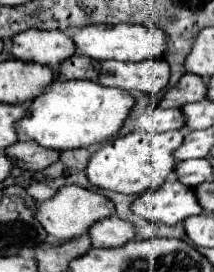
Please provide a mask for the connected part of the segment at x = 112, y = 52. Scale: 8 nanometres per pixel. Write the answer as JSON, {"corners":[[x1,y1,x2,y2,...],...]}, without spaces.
{"corners":[[88,25,82,27,80,33,74,37,76,49,92,59,122,59,122,61,144,61,144,59,154,59,162,57,168,45,168,35,154,27,144,27,144,25]]}

